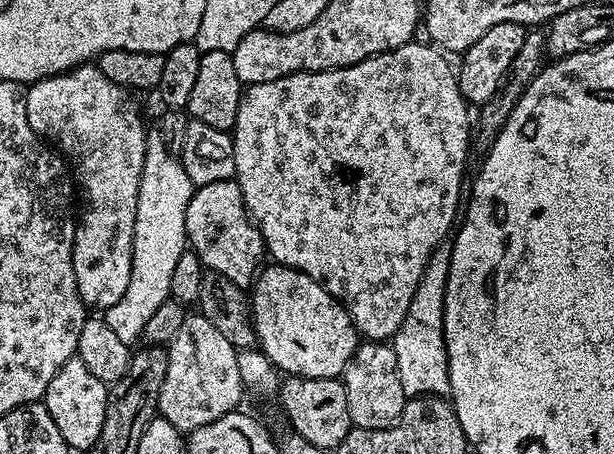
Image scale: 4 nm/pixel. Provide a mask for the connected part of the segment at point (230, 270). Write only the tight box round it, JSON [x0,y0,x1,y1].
[186,179,263,287]

